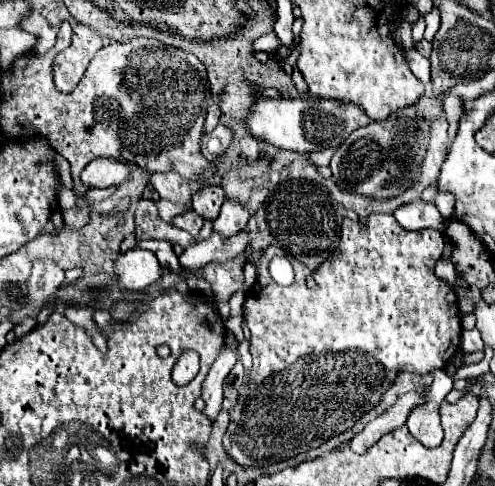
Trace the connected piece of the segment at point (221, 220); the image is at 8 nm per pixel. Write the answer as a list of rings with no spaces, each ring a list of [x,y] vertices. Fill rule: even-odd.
[[[224,201],[220,215],[214,219],[214,233],[228,239],[244,231],[248,219],[250,219],[250,213],[242,205],[236,205],[234,201]]]

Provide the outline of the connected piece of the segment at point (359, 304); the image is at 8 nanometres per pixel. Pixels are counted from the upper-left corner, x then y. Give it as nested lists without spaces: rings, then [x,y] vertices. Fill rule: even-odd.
[[[384,213],[370,215],[366,225],[346,219],[344,225],[342,225],[342,241],[340,241],[336,253],[332,257],[328,257],[322,265],[318,265],[316,271],[308,269],[296,257],[286,255],[280,247],[270,245],[270,247],[262,249],[262,257],[252,261],[254,267],[256,267],[256,273],[258,273],[256,285],[246,293],[246,303],[244,303],[244,315],[246,315],[246,321],[248,321],[248,327],[250,327],[250,333],[252,333],[250,353],[252,353],[252,359],[254,359],[254,367],[252,367],[252,373],[250,373],[250,381],[240,391],[238,405],[230,413],[230,425],[228,425],[228,431],[224,435],[226,453],[232,455],[232,459],[236,459],[238,465],[244,465],[244,467],[262,467],[262,465],[278,463],[278,461],[284,461],[284,459],[292,459],[292,457],[296,457],[300,453],[306,453],[306,451],[310,451],[314,447],[320,447],[322,443],[326,443],[334,435],[340,435],[340,433],[344,433],[348,429],[352,429],[362,419],[362,415],[366,415],[370,409],[374,409],[382,401],[384,393],[394,383],[394,377],[398,373],[408,371],[408,373],[428,375],[428,373],[434,373],[436,369],[444,369],[450,361],[454,361],[454,355],[458,355],[460,349],[462,349],[460,347],[460,343],[462,343],[462,339],[460,339],[462,337],[462,323],[460,323],[460,309],[458,309],[458,299],[456,299],[454,289],[444,285],[442,281],[438,281],[438,277],[434,275],[434,265],[440,259],[442,249],[444,247],[442,247],[442,233],[440,231],[424,229],[420,233],[410,233],[410,231],[402,229],[400,225],[396,225],[394,215],[384,215]],[[276,255],[286,255],[288,261],[294,267],[296,279],[294,279],[294,283],[290,287],[278,285],[268,273],[268,263]],[[306,277],[312,277],[318,283],[318,291],[308,291]]]

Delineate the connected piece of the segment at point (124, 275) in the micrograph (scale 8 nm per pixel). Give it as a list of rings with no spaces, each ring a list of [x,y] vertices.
[[[138,247],[118,255],[114,271],[126,289],[138,293],[144,293],[148,285],[156,283],[162,277],[162,267],[156,255],[152,251],[144,251]]]

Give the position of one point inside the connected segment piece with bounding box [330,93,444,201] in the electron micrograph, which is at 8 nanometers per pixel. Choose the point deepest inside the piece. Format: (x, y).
(381, 161)

